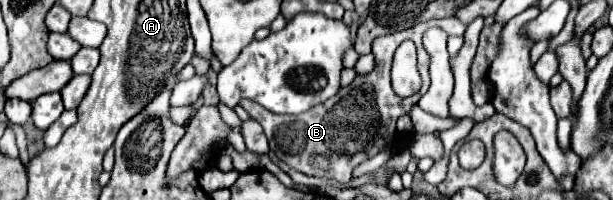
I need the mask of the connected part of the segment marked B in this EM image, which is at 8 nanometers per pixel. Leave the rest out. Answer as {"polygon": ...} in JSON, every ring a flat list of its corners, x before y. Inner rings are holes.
{"polygon":[[446,17,446,19,434,19,434,21,426,21,426,23,418,23,406,31,396,31,384,37,374,39,372,43,372,55,376,59,376,67,372,73,368,75,358,75,348,87,342,87,338,91,338,95,334,95,334,99,326,101,324,105,312,107,310,111,304,111,302,115,274,115,272,111,266,111,262,105,250,101,250,99,242,99,242,107,250,113,250,117,254,121,258,121,264,127,264,133,268,137,270,149,276,153,276,157,280,161,284,161,288,167,302,171,306,175,316,175,320,173,320,177,328,177,328,179,338,179,348,181,350,173,356,165,360,165,362,161,374,157,386,143,386,135,394,135,396,133,396,121,402,115,408,115,412,105,418,103,418,99,428,91,430,87,429,65,430,57,424,47,422,47,422,35,426,29,430,27,440,27,444,29,448,35,464,35,466,25,456,19,456,17],[404,39,412,39,417,48,417,67,420,75,422,75,422,89,418,91,418,95,412,97,398,97,390,85,390,63,392,63,392,53,396,51,396,47,404,41],[312,153,322,153,322,155,330,155,326,159,330,159,330,171,318,171,314,167,310,167,308,157]]}

